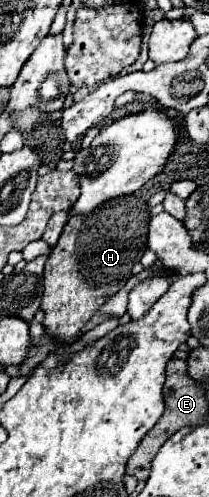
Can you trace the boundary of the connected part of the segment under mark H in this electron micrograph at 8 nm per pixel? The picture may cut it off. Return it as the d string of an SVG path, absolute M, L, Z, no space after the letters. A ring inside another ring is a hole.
M128 194L128 196L120 196L114 198L102 206L98 206L96 210L92 210L92 214L84 214L84 216L70 216L64 232L58 240L58 244L52 248L46 268L44 268L44 294L42 294L42 310L46 312L44 316L44 328L48 330L48 334L52 338L58 340L72 340L76 338L76 334L80 334L82 326L94 316L94 312L110 298L114 296L132 276L132 266L136 262L140 262L148 240L148 222L150 222L150 208L146 204L146 200Z

